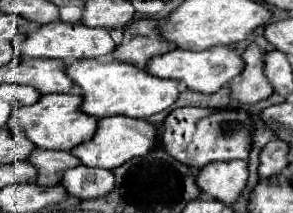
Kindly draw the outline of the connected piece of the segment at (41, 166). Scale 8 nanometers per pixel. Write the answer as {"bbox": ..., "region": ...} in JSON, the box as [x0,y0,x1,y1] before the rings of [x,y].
{"bbox":[30,148,80,186],"region":[[[36,148],[34,154],[30,154],[30,162],[38,166],[36,182],[46,182],[46,186],[56,186],[56,182],[62,180],[66,170],[76,168],[80,164],[80,160],[72,152],[42,148]]]}

